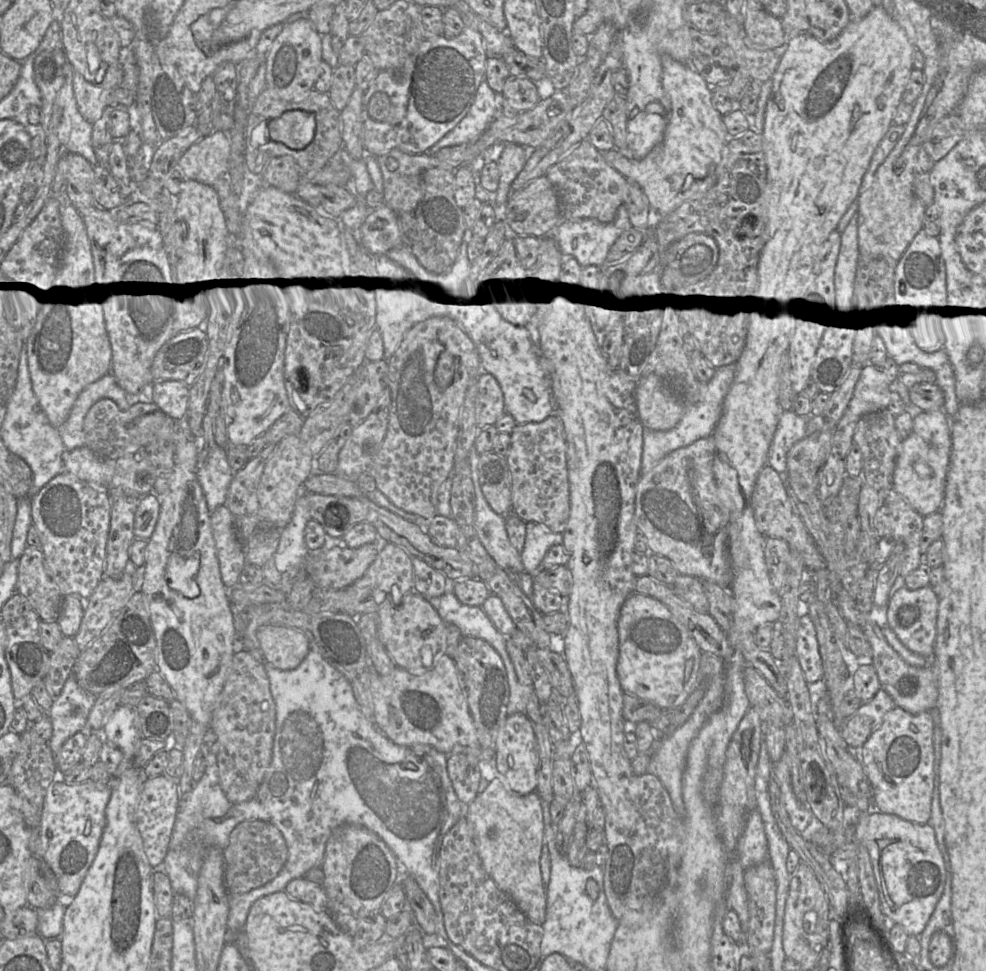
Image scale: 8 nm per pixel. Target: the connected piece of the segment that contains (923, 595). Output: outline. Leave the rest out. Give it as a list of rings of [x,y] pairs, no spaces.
[[[930,585],[917,590],[903,587],[890,597],[883,622],[885,626],[893,630],[907,649],[923,657],[933,657],[937,636],[938,610],[939,597]]]

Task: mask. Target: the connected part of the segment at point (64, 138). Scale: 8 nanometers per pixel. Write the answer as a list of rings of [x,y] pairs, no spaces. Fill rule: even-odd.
[[[66,58],[65,81],[56,96],[56,103],[62,109],[57,136],[64,151],[79,154],[94,166],[97,159],[91,143],[92,124],[78,110],[72,87],[73,73],[74,69]]]

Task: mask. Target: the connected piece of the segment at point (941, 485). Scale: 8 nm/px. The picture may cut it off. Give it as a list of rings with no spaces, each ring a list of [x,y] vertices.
[[[943,410],[918,414],[911,434],[902,440],[892,487],[923,517],[940,511],[943,505],[951,448],[951,417]]]

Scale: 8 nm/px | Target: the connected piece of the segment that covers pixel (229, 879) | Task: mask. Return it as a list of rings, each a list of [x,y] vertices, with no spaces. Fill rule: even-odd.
[[[261,820],[244,821],[238,824],[231,832],[229,843],[223,850],[223,854],[225,888],[231,897],[248,893],[273,880],[287,861],[288,848],[282,833],[273,824]]]

